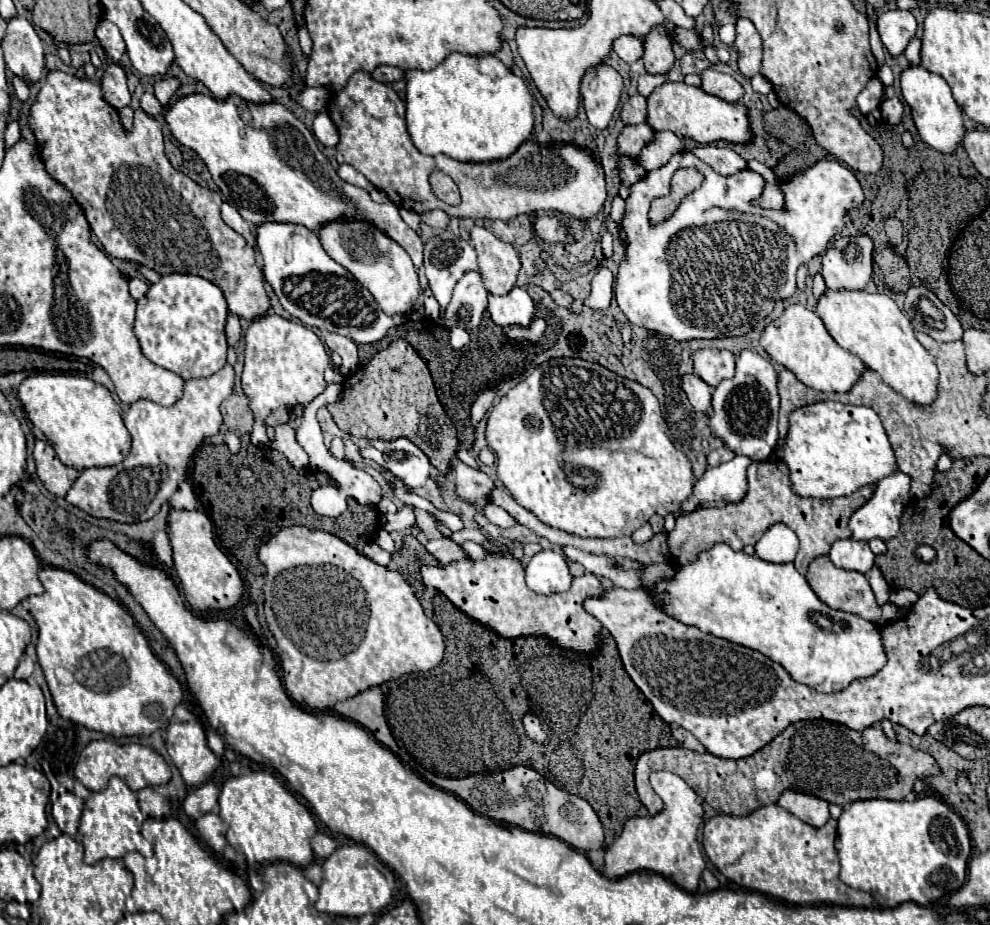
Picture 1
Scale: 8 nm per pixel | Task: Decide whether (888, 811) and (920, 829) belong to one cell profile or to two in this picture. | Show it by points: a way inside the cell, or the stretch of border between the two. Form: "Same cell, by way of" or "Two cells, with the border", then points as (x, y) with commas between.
Same cell, by way of (898, 811)

